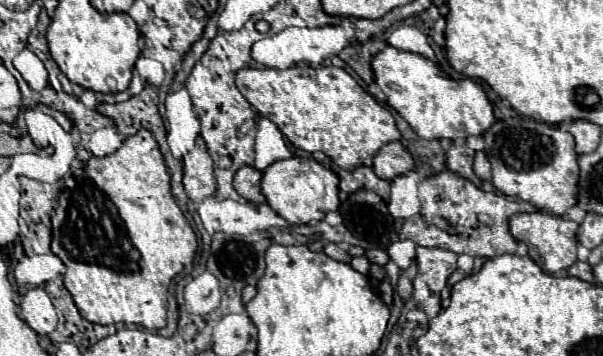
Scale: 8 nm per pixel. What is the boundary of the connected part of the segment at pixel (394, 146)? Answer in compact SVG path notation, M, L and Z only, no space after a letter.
M395 141L385 145L377 153L377 157L373 159L373 171L377 173L377 177L393 181L399 175L415 171L415 161L409 151L399 141Z

